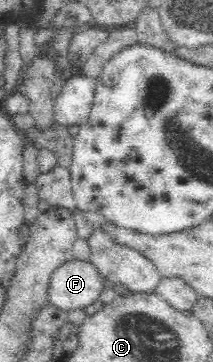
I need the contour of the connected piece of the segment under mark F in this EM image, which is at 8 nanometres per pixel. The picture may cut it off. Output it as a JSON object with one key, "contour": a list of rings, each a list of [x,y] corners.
{"contour":[[[71,258],[52,273],[47,302],[63,311],[84,310],[100,300],[106,285],[89,261]]]}

